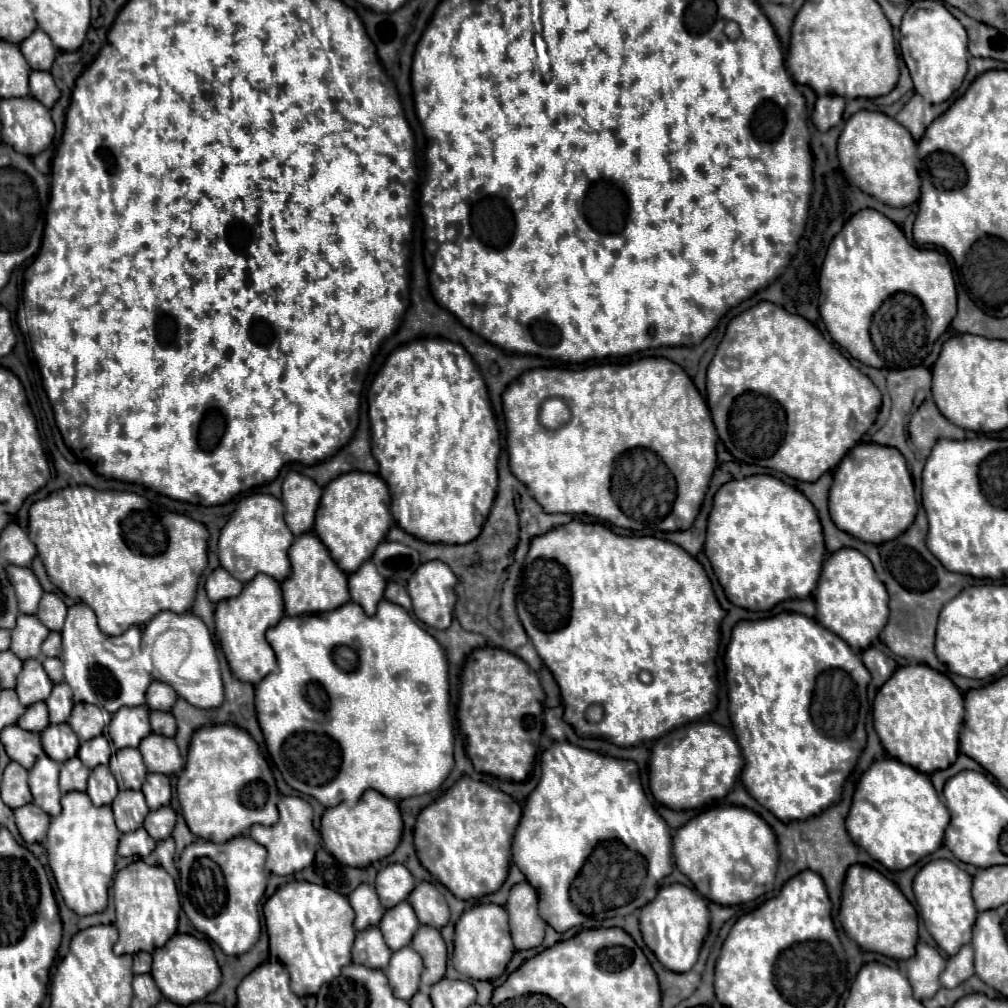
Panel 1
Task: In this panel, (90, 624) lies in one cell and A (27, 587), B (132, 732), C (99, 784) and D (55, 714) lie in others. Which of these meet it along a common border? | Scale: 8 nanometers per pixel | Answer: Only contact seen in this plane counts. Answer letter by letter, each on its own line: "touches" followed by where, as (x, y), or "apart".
A: apart
B: touches (128, 707)
C: apart
D: touches (71, 690)

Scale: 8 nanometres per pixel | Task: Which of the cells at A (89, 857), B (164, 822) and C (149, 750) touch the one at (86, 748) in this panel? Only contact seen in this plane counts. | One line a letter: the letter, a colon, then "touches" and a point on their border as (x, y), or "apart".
A: apart
B: apart
C: apart

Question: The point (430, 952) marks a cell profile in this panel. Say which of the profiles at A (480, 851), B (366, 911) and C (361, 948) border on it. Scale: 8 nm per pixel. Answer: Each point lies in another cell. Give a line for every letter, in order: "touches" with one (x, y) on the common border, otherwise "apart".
A: apart
B: apart
C: apart

